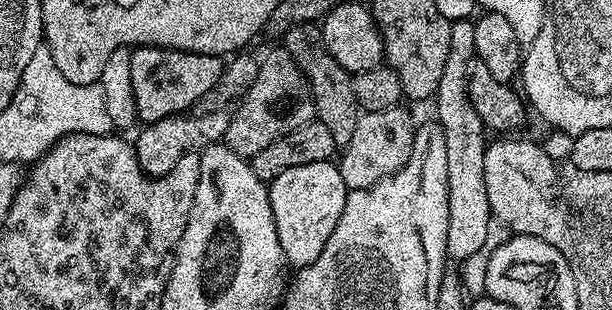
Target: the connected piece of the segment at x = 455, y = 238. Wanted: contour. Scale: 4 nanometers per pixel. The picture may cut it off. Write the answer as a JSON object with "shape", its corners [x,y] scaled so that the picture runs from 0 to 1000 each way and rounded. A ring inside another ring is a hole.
{"shape":[[[748,65],[735,90],[735,181],[729,181],[729,219],[709,319],[711,384],[729,439],[729,606],[735,697],[730,735],[730,842],[753,852],[791,794],[797,745],[807,729],[801,632],[794,632],[794,490],[799,461],[791,458],[794,423],[781,361],[765,319],[765,235],[768,206],[779,197],[775,155],[776,68]]]}

